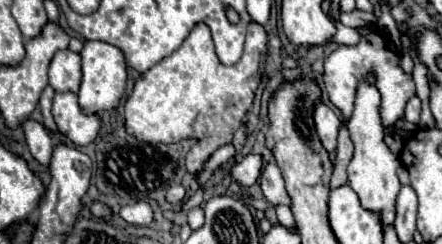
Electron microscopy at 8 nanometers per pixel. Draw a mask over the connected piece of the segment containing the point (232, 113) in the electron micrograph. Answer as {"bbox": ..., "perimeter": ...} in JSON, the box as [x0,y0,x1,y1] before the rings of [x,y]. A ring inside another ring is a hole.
{"bbox":[125,23,268,143],"perimeter":[[[249,23],[245,51],[239,63],[225,67],[217,61],[211,33],[207,25],[197,25],[183,45],[171,53],[167,59],[159,61],[147,73],[135,81],[131,97],[125,101],[125,129],[131,137],[147,143],[179,143],[183,139],[199,139],[203,135],[221,135],[235,133],[247,119],[247,113],[253,107],[253,97],[261,81],[261,63],[267,52],[268,36],[259,23]]]}

